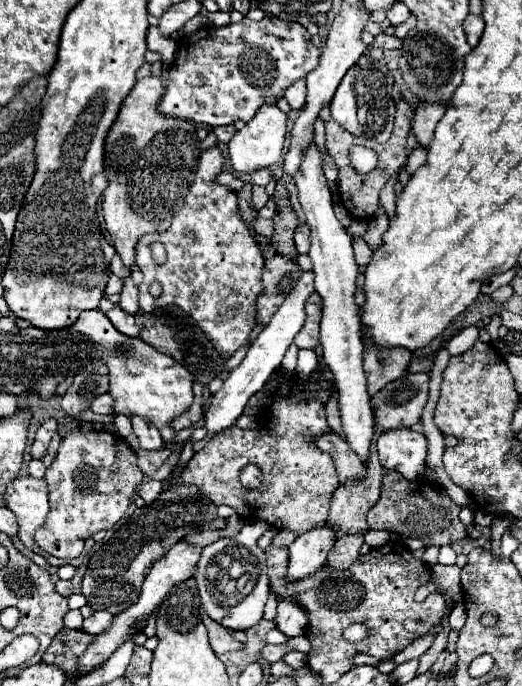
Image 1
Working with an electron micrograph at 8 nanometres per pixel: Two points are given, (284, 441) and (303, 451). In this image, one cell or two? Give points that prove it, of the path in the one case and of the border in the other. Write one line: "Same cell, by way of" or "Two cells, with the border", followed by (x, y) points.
Same cell, by way of (289, 455)

